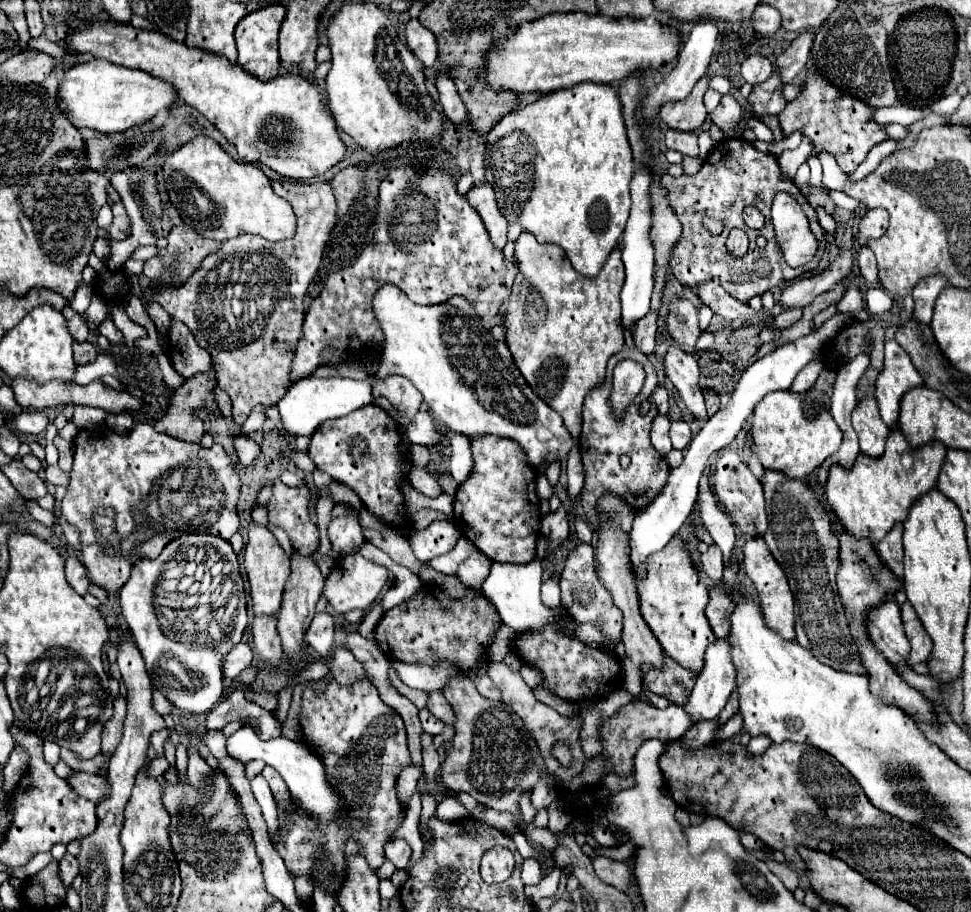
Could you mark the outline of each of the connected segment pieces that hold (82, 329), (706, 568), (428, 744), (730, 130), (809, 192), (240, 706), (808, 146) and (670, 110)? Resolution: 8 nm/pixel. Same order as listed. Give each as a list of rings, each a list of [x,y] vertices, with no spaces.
[[[64,306],[62,308],[62,314],[66,316],[66,322],[68,322],[68,328],[70,328],[70,334],[74,340],[86,340],[88,338],[88,324],[84,320],[82,314],[74,312],[70,306]]]
[[[710,546],[710,550],[702,554],[702,572],[712,580],[722,578],[724,564],[722,564],[722,552],[718,546]]]
[[[422,734],[422,756],[424,756],[424,782],[426,782],[426,788],[428,792],[436,792],[438,790],[438,772],[440,772],[440,756],[436,752],[436,748],[432,746],[432,736],[430,734]]]
[[[724,94],[720,104],[716,106],[716,110],[710,114],[710,118],[712,118],[712,122],[716,126],[720,126],[724,130],[726,138],[730,138],[730,136],[740,136],[738,132],[734,132],[736,122],[740,120],[740,114],[742,114],[742,108],[734,100],[734,96],[732,94]]]
[[[808,184],[808,186],[802,186],[800,190],[804,192],[804,196],[808,198],[808,202],[810,202],[812,208],[816,208],[816,206],[824,206],[826,212],[832,214],[834,202],[832,202],[832,198],[830,198],[826,192],[820,192],[820,188],[814,188],[814,186],[810,186],[810,184]]]
[[[240,690],[228,694],[210,710],[206,718],[206,728],[218,730],[224,728],[228,722],[242,722],[246,726],[252,726],[262,740],[280,736],[280,722],[274,718],[274,714],[246,700]]]
[[[806,136],[802,138],[802,144],[794,150],[784,150],[782,156],[778,158],[778,164],[782,166],[782,174],[786,174],[788,180],[794,178],[798,168],[812,155],[815,147],[812,140],[808,140]]]
[[[704,74],[686,100],[680,102],[666,102],[660,110],[660,118],[674,130],[698,130],[706,118],[706,108],[702,104],[702,96],[708,90],[710,76]]]

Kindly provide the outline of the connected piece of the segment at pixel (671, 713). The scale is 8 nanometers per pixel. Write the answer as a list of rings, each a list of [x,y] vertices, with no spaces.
[[[643,701],[638,704],[630,702],[630,704],[622,706],[618,710],[618,714],[602,726],[602,740],[604,740],[602,756],[606,758],[606,772],[614,770],[620,776],[630,776],[632,774],[632,756],[636,754],[636,750],[640,748],[640,744],[644,740],[658,739],[662,742],[678,740],[690,728],[692,728],[692,718],[686,714],[684,706],[678,706],[678,704],[670,704],[664,710],[658,710]]]

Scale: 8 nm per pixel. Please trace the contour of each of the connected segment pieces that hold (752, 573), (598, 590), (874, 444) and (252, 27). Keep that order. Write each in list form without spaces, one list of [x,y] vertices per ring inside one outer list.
[[[754,536],[746,540],[746,544],[742,546],[742,552],[744,552],[744,570],[758,590],[758,600],[760,600],[766,626],[770,626],[770,630],[774,630],[778,636],[786,640],[794,640],[794,596],[790,592],[784,570],[778,566],[774,556],[770,554],[766,540],[762,536]]]
[[[578,542],[566,558],[564,572],[560,577],[561,605],[566,608],[576,622],[592,622],[602,630],[602,634],[616,646],[621,640],[622,612],[614,606],[608,590],[598,582],[594,568],[594,548],[586,542]]]
[[[870,392],[858,400],[858,406],[852,412],[852,426],[860,438],[860,452],[878,458],[878,454],[884,452],[888,426],[880,418],[876,398]]]
[[[282,4],[266,6],[262,10],[250,12],[244,16],[236,26],[236,46],[238,46],[238,62],[244,64],[248,72],[254,72],[254,76],[260,76],[260,80],[272,80],[282,70],[280,66],[280,54],[278,54],[278,30],[284,20],[286,8]]]

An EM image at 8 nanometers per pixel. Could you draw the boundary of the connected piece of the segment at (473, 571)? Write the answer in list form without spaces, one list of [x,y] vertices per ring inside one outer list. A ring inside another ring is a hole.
[[[476,550],[470,555],[470,558],[458,566],[456,576],[458,576],[464,584],[470,584],[470,586],[482,584],[484,578],[488,576],[488,572],[490,572],[491,565],[492,562],[485,557],[484,554]]]

